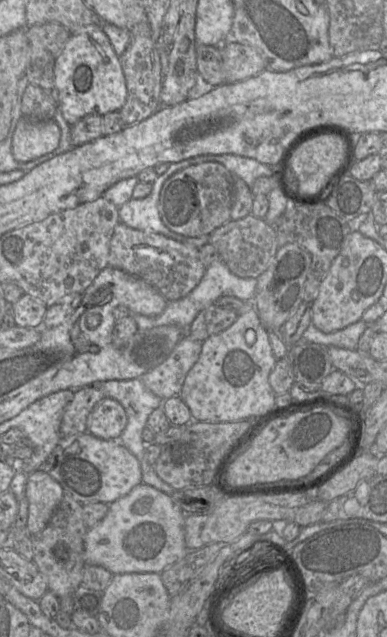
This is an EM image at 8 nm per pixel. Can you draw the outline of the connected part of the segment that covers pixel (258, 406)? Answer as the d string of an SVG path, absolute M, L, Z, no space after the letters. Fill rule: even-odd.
M250 308L226 330L202 342L199 359L188 372L179 395L189 407L192 421L253 420L268 412L276 406L276 393L269 384L269 375L276 361L268 329L255 308Z

